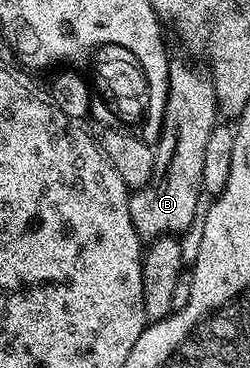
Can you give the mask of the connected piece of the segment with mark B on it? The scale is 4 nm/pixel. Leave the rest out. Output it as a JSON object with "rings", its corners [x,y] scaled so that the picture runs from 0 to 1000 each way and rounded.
{"rings":[[[688,171],[668,226],[668,274],[636,378],[616,383],[620,448],[596,495],[572,511],[536,514],[508,535],[516,592],[532,592],[532,625],[548,625],[560,652],[600,658],[636,641],[728,636],[756,625],[788,582],[788,560],[804,552],[812,497],[804,459],[820,443],[820,394],[836,386],[836,364],[868,342],[868,285],[860,247],[840,204],[824,193],[792,196],[748,174]]]}

